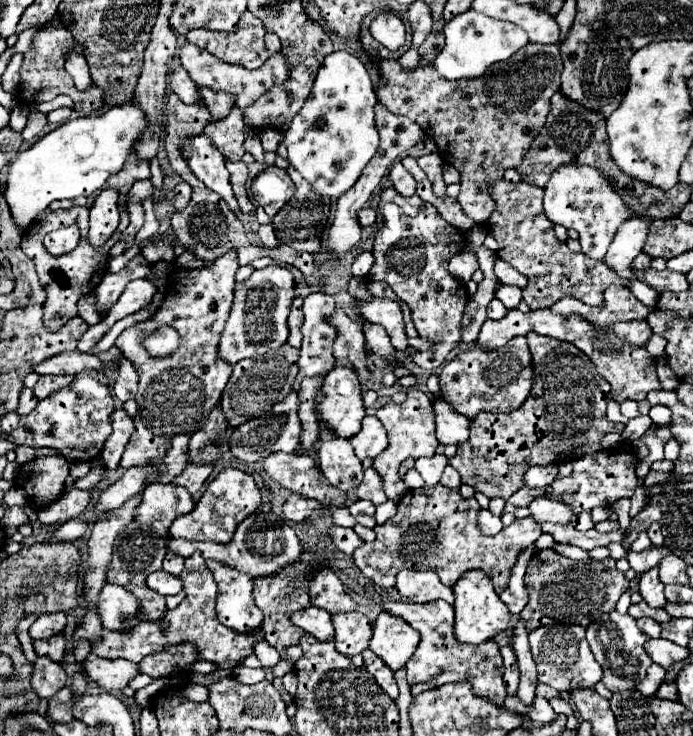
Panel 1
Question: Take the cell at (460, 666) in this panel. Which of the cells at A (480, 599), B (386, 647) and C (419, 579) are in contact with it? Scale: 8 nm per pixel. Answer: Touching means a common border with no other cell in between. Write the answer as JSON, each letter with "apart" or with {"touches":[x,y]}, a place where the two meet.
{"A":{"touches":[455,636]},"B":{"touches":[412,627]},"C":{"touches":[430,602]}}

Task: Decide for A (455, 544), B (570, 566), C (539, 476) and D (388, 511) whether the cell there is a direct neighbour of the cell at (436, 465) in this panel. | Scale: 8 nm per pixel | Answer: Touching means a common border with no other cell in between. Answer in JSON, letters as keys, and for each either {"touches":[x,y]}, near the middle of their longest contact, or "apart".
{"A":{"touches":[432,484]},"B":"apart","C":"apart","D":"apart"}

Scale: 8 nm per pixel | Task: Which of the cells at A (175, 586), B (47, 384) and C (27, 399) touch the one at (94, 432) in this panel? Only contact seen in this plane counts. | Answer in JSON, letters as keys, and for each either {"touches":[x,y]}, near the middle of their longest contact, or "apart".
{"A":"apart","B":{"touches":[57,389]},"C":{"touches":[31,411]}}

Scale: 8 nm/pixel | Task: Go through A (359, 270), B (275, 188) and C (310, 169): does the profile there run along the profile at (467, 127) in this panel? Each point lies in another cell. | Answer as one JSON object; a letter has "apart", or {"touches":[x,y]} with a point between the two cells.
{"A":"apart","B":"apart","C":{"touches":[375,96]}}

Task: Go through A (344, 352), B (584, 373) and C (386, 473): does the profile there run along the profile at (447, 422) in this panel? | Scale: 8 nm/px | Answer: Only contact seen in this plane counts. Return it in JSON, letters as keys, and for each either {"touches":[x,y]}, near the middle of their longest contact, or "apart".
{"A":"apart","B":{"touches":[468,434]},"C":{"touches":[434,421]}}

